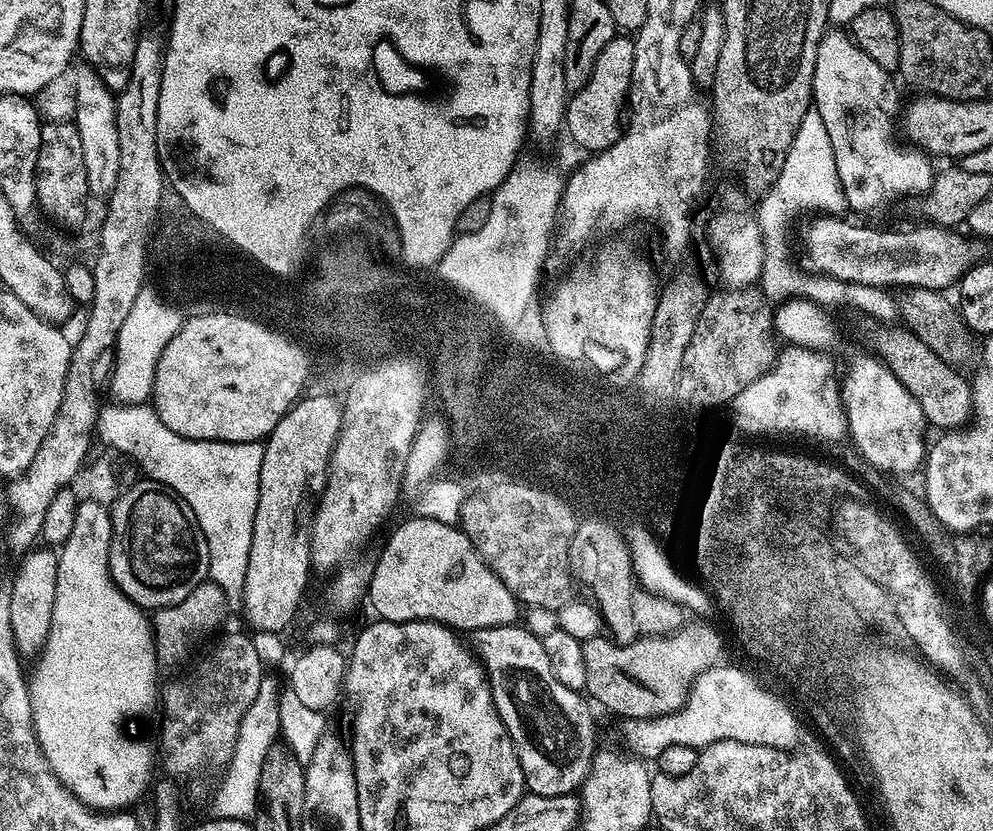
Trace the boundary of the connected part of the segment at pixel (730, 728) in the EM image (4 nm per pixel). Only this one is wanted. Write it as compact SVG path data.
M720 662L698 674L683 707L676 712L649 720L624 720L622 726L624 740L628 743L627 751L652 762L662 754L662 750L666 750L666 746L690 746L699 750L723 740L792 750L797 747L800 728L796 725L795 714L788 709L789 701L784 700L767 692L750 673Z

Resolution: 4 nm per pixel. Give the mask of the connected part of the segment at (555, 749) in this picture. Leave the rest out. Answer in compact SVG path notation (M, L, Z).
M519 623L474 630L470 633L470 648L484 666L494 706L514 742L518 762L524 771L525 789L543 796L573 795L592 771L592 760L598 751L596 720L588 709L589 701L581 693L562 686L562 682L554 678L554 670L550 670L550 658L546 658L543 639L528 632Z

